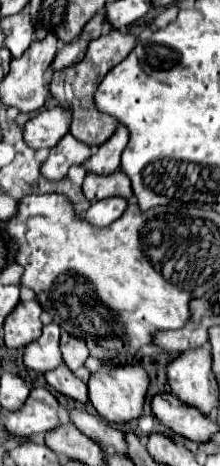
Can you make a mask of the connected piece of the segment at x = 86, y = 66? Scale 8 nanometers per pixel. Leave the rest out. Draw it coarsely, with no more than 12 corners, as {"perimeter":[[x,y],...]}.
{"perimeter":[[111,31],[81,63],[55,71],[49,93],[71,111],[69,133],[103,145],[117,119],[93,105],[101,79],[135,35]]}

